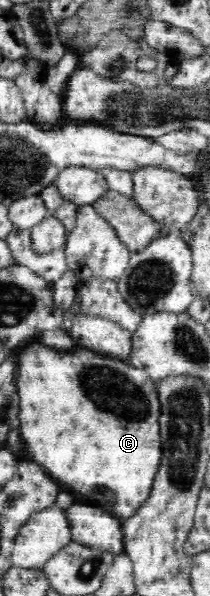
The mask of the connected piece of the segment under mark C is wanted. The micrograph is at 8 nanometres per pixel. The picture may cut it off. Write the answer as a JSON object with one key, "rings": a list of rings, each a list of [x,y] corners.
{"rings":[[[38,343],[23,346],[20,348],[18,396],[21,439],[27,446],[26,459],[44,468],[59,485],[67,485],[69,493],[79,493],[83,500],[91,497],[91,505],[93,501],[103,501],[100,509],[120,522],[133,519],[151,499],[163,459],[159,423],[162,405],[157,393],[158,385],[145,370],[134,368],[121,359],[77,346],[75,351],[69,352]]]}

